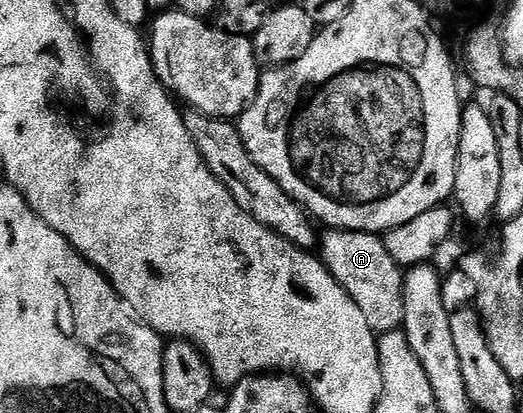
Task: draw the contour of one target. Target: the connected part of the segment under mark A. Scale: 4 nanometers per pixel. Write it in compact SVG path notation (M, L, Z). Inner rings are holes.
M329 229L326 234L319 241L319 256L329 268L331 276L345 288L351 299L355 299L355 307L359 307L359 311L363 311L363 316L367 319L367 327L371 327L378 335L398 332L403 326L405 278L402 266L397 265L395 259L391 259L384 240L375 233L356 233L350 229Z

